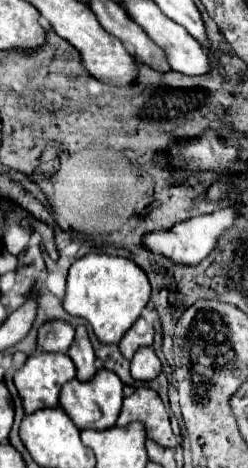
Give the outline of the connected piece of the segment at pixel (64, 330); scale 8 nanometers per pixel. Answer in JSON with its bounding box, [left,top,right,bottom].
[37,320,73,352]

